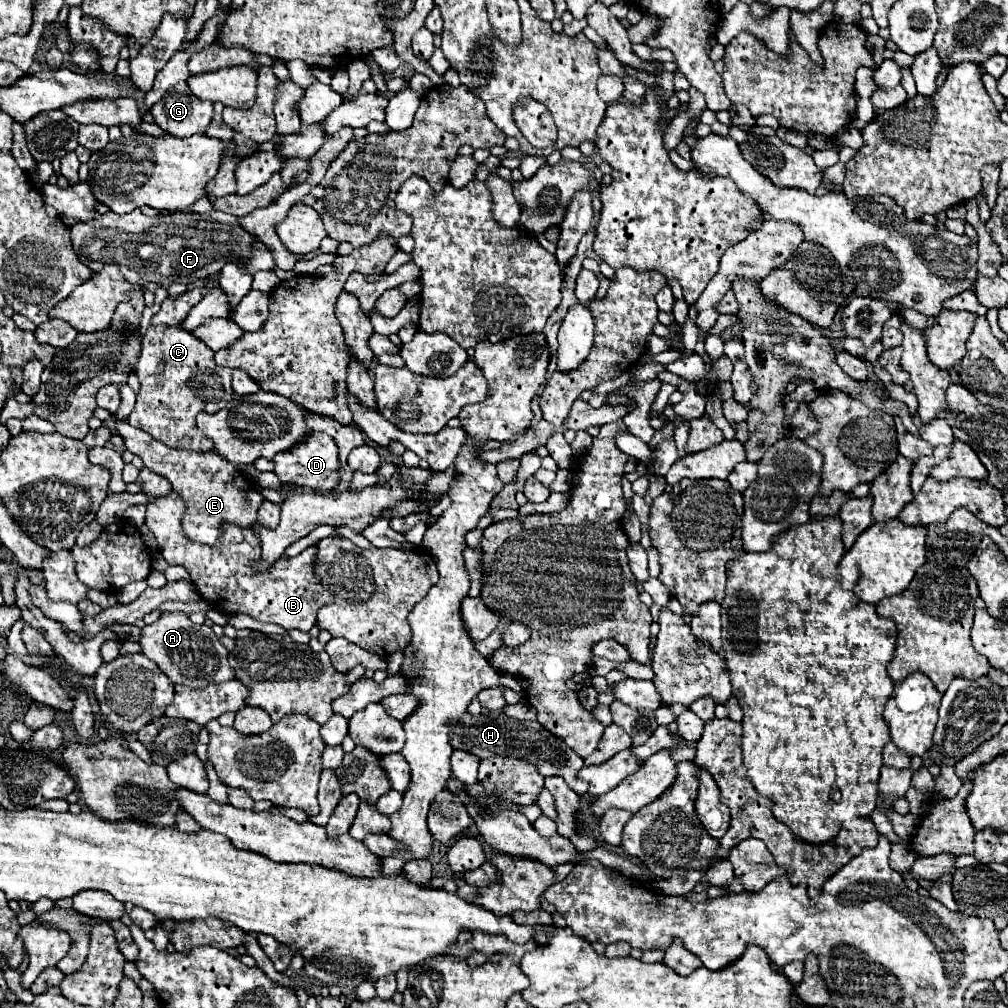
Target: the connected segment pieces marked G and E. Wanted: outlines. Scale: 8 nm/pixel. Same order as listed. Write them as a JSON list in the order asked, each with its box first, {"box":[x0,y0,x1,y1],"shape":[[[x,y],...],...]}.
[{"box":[152,82,212,138],"shape":[[[186,82],[172,86],[152,108],[154,122],[176,138],[204,134],[212,122],[212,102],[198,100]]]},{"box":[114,418,264,546],"shape":[[[114,418],[118,434],[124,438],[126,448],[132,454],[138,454],[144,460],[144,466],[160,476],[164,476],[172,484],[172,492],[178,494],[186,506],[182,516],[182,530],[184,534],[200,544],[214,546],[226,524],[236,524],[240,528],[250,528],[254,524],[254,518],[258,514],[260,504],[264,502],[264,496],[260,494],[260,488],[254,484],[254,480],[246,474],[242,474],[238,468],[228,466],[224,458],[220,458],[216,452],[188,452],[188,450],[176,450],[166,446],[164,442],[158,442],[148,432],[130,426],[122,418]]]}]

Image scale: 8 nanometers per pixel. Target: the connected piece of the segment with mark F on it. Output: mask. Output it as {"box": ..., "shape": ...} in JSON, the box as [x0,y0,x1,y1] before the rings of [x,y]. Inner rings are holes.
{"box":[70,208,276,292],"shape":[[[136,208],[128,214],[108,212],[96,220],[78,222],[70,230],[78,258],[90,266],[92,272],[102,270],[104,264],[126,264],[134,268],[130,270],[130,280],[146,278],[146,288],[150,292],[156,292],[160,286],[168,288],[174,282],[192,286],[212,272],[222,270],[228,262],[242,264],[242,270],[248,274],[260,270],[274,272],[276,268],[272,250],[260,238],[246,228],[240,228],[236,216],[216,210],[206,214],[180,210],[176,214],[158,214],[156,218],[150,218]]]}

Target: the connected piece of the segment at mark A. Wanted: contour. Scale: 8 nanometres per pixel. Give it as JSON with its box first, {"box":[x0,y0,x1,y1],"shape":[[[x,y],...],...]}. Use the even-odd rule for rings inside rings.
{"box":[138,612,234,688],"shape":[[[162,612],[154,624],[142,628],[138,644],[142,654],[154,660],[174,684],[204,688],[208,684],[234,678],[232,668],[228,666],[228,650],[222,646],[212,628],[206,624],[194,624],[184,612]]]}

